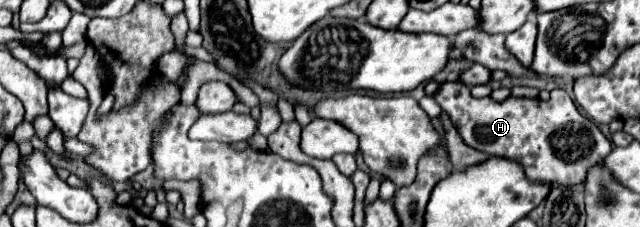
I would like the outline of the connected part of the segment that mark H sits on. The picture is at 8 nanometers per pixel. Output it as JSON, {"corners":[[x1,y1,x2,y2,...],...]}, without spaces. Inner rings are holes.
{"corners":[[444,82,434,92,434,100,442,106,470,148,520,162,530,180,574,186,584,182,586,170,592,164,602,162,612,150,610,140,596,128,594,122,576,110,572,98,562,88,554,88,548,102,540,98,530,100,514,96,504,102,496,102,490,96,474,98,468,86,460,82]]}

